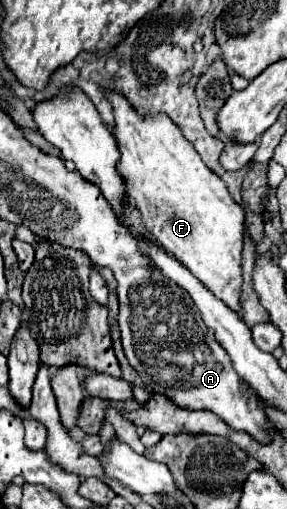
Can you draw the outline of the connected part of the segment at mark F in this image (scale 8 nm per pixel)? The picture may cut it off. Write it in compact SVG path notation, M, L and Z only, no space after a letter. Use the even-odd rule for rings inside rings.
M105 91L105 97L113 107L113 137L121 153L117 171L123 177L129 201L141 211L145 227L217 299L239 311L245 211L231 199L223 179L205 167L169 115L139 115L117 91Z

